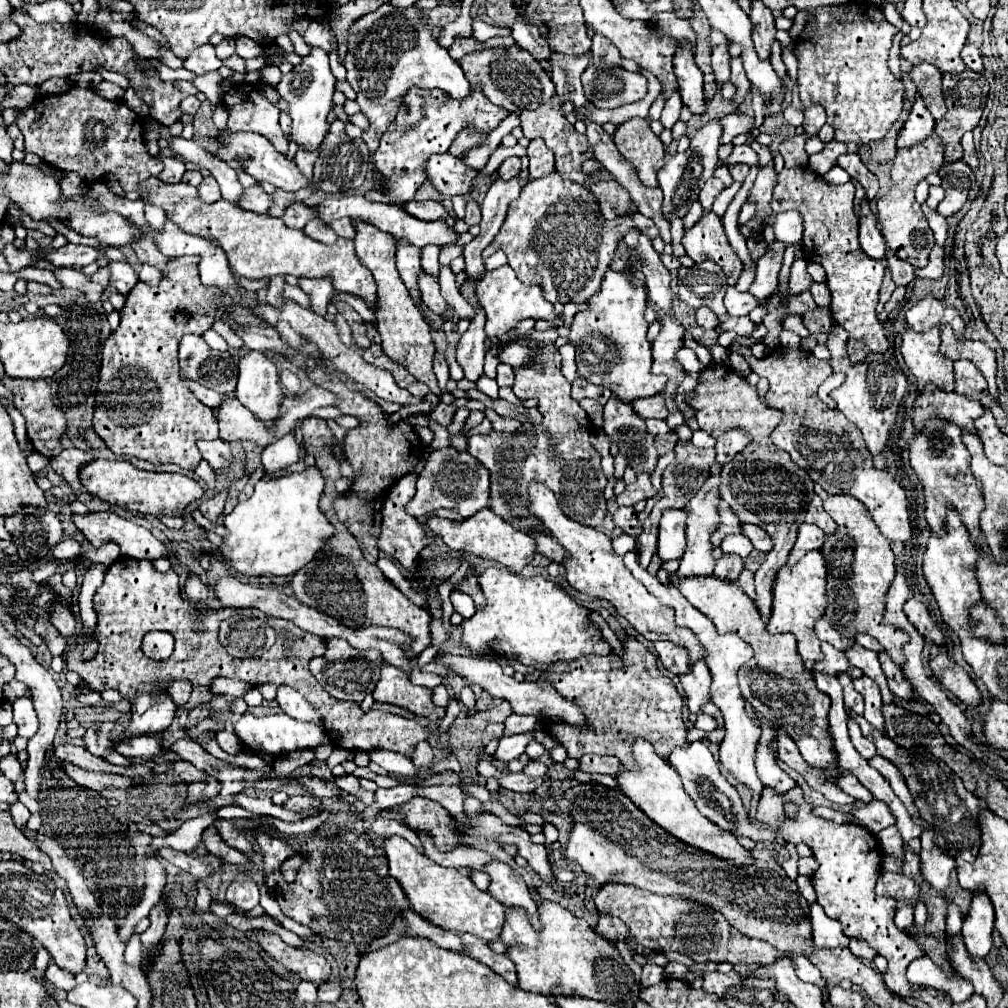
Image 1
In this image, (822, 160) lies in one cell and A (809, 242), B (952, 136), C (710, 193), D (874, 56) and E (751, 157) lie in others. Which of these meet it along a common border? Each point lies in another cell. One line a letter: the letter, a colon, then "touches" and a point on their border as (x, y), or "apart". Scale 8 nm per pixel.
A: touches (814, 171)
B: apart
C: apart
D: touches (842, 143)
E: apart

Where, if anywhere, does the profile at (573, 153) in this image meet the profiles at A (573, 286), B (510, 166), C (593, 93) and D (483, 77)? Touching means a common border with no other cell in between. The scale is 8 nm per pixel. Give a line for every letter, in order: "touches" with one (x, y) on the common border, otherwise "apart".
A: touches (568, 179)
B: apart
C: apart
D: touches (538, 106)

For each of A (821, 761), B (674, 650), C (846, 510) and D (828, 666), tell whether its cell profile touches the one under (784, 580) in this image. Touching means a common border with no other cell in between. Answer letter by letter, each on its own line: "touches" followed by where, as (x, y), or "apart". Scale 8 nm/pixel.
A: touches (788, 633)
B: apart
C: touches (825, 581)
D: touches (821, 652)

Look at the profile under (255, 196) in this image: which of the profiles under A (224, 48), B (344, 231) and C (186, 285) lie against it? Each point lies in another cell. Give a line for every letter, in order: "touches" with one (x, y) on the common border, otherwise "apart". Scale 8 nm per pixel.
A: apart
B: apart
C: apart

